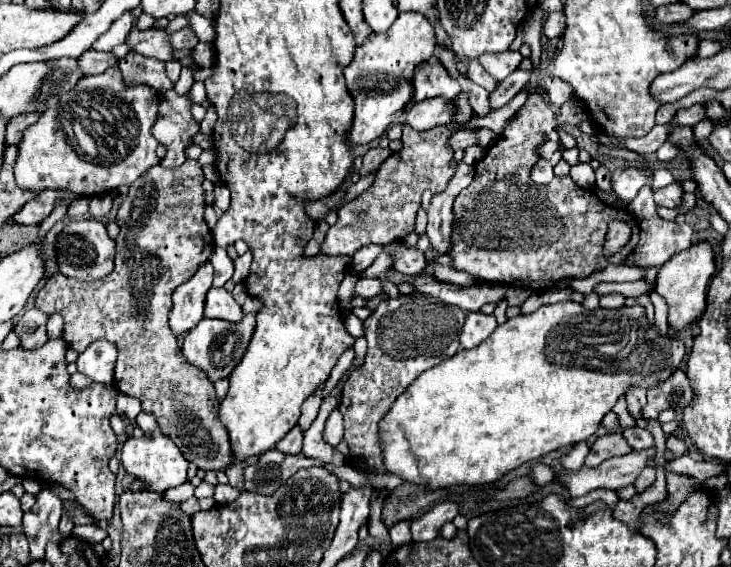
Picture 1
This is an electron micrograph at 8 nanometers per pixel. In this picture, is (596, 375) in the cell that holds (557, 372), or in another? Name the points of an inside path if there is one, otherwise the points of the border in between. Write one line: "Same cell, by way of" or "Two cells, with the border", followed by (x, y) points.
Same cell, by way of (577, 373)

